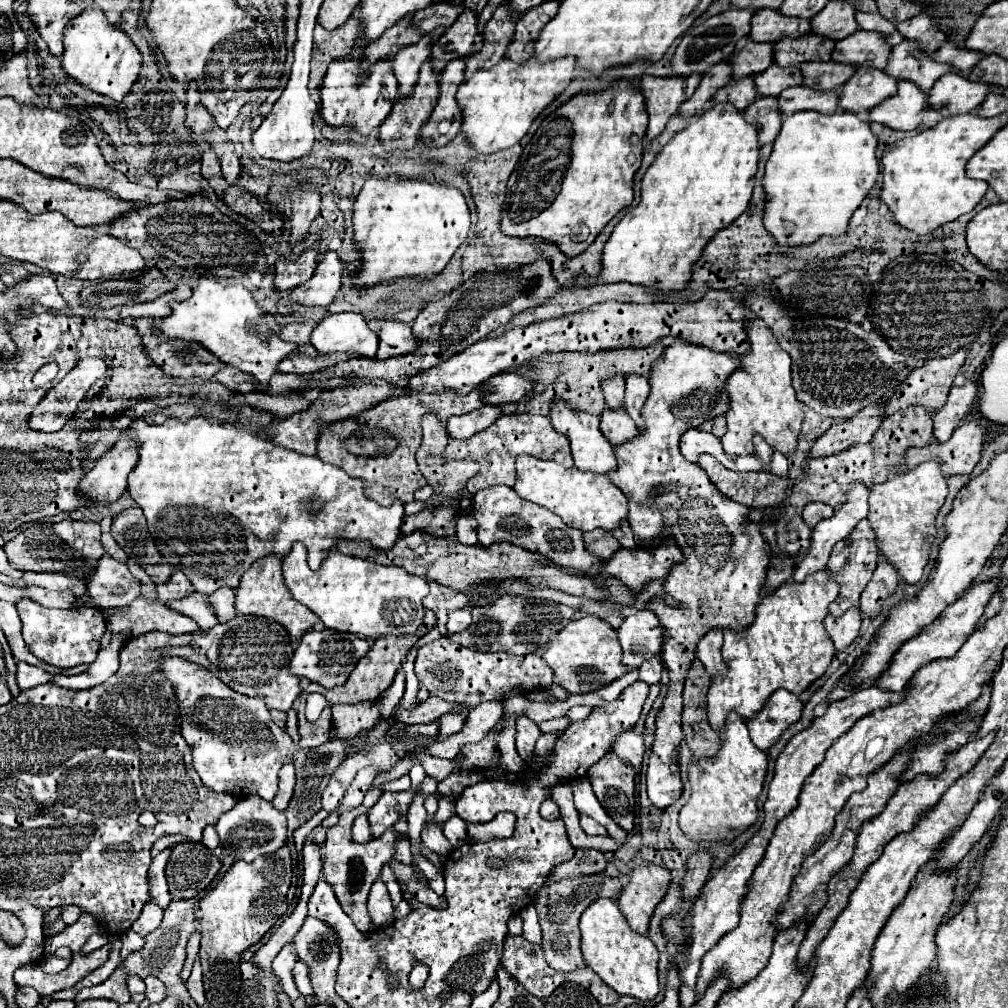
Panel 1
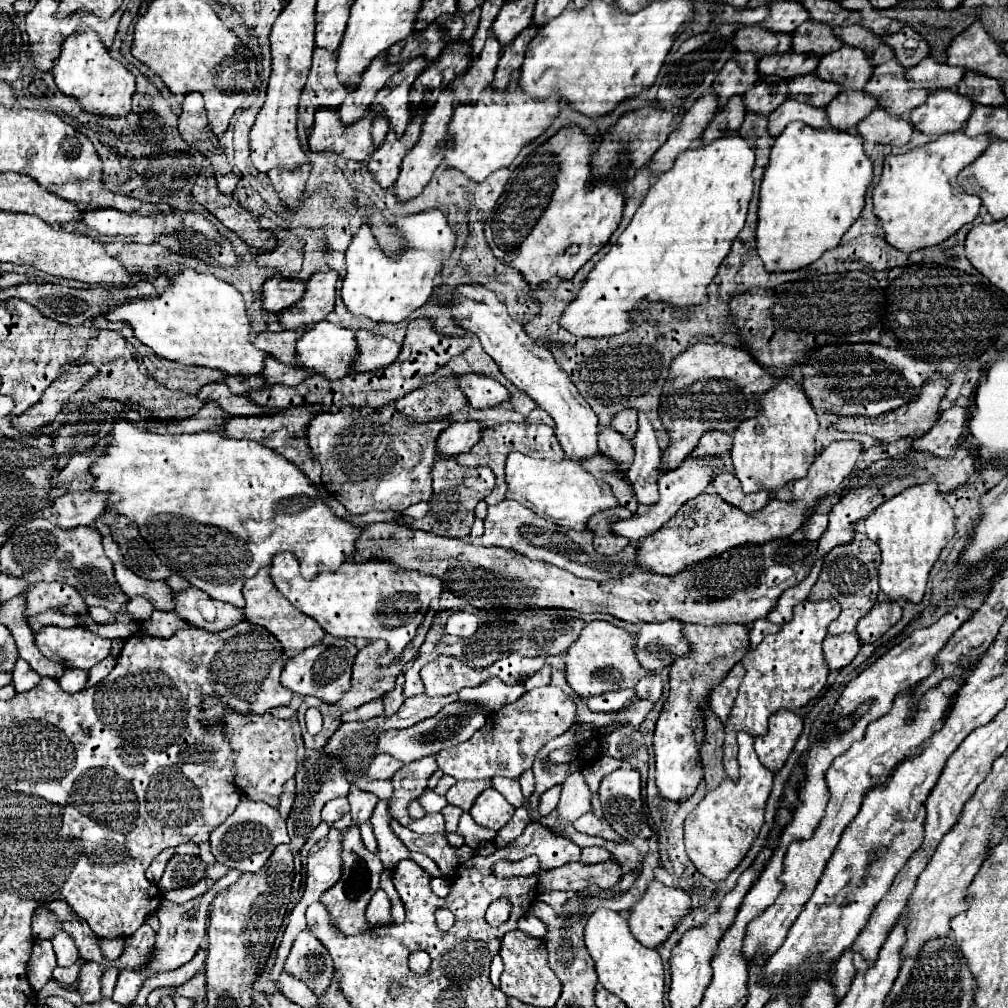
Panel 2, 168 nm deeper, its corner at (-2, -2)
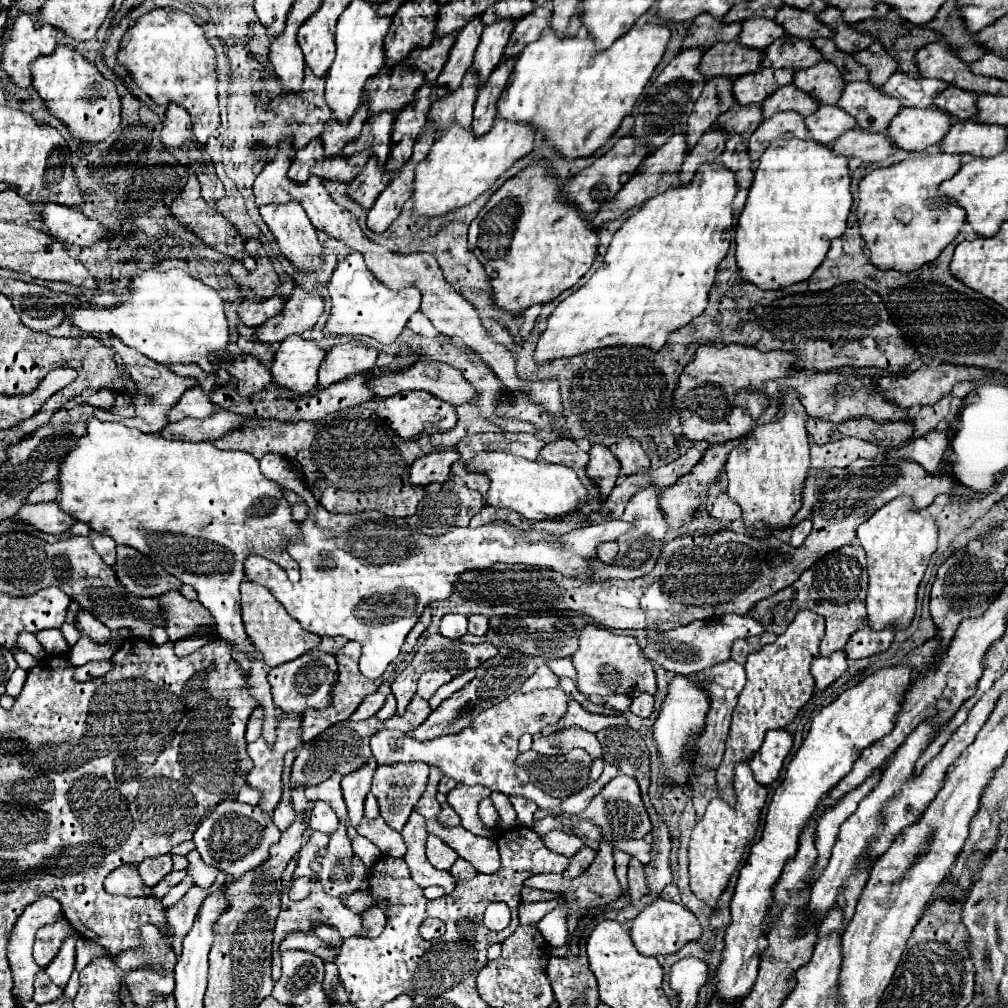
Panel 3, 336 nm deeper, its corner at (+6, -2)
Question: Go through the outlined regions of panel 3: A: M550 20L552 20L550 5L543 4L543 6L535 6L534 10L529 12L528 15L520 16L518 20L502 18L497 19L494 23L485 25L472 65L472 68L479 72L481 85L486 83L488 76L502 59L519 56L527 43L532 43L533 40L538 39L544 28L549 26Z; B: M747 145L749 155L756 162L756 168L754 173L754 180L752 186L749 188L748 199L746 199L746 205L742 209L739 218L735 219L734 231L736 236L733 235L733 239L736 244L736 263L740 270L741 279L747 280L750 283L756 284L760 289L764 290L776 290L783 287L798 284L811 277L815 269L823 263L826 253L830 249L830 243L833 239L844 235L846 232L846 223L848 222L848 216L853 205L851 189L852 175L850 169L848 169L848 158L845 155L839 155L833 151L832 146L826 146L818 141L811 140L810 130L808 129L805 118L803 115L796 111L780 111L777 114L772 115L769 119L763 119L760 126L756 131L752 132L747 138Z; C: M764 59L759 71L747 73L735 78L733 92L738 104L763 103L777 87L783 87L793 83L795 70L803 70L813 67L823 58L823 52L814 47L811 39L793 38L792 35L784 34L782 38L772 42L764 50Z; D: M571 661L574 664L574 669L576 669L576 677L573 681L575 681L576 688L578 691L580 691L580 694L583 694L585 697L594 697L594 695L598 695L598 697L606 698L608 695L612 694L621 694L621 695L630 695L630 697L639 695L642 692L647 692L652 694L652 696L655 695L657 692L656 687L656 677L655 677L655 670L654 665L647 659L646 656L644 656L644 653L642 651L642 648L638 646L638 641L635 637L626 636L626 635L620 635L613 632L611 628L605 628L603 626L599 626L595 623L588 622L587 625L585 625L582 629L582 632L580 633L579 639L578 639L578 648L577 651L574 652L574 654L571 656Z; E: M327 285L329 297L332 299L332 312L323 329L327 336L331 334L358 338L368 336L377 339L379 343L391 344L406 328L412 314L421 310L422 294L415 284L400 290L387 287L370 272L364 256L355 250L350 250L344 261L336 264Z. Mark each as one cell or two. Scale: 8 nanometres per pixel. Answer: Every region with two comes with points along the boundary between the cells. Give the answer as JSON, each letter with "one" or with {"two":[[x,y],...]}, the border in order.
{"A":{"two":[[515,20],[506,46],[503,49],[505,56]]},"B":{"two":[[810,140],[795,136],[789,131],[781,133],[765,148],[757,162]]},"C":{"two":[[761,66],[771,68],[786,66],[794,70]]},"D":"one","E":"one"}

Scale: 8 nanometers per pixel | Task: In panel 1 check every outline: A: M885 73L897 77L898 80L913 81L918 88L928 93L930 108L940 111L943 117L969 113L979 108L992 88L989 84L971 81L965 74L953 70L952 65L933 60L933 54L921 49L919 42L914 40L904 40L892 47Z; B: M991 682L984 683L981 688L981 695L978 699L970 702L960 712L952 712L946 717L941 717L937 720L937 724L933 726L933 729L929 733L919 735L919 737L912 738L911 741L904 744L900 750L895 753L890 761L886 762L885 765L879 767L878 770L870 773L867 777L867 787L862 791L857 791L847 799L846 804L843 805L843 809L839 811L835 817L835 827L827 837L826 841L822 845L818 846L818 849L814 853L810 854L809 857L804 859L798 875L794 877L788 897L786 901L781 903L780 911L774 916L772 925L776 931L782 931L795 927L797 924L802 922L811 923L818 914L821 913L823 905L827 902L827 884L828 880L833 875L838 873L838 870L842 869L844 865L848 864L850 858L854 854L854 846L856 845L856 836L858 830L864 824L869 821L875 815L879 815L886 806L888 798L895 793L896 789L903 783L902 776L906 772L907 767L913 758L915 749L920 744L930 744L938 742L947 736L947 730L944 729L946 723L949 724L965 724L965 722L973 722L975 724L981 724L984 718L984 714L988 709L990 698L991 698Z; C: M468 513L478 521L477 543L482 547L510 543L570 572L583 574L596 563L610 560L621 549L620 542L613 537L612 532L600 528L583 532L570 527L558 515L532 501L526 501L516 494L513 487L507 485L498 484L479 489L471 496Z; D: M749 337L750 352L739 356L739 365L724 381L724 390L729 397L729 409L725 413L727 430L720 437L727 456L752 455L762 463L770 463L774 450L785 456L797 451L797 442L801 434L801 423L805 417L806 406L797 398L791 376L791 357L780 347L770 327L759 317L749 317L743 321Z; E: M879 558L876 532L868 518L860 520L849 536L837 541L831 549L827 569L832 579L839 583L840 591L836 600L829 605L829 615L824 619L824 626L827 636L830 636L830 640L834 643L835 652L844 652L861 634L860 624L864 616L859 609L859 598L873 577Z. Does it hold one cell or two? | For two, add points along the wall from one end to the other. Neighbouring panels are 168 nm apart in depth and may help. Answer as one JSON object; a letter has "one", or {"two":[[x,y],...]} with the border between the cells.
{"A":{"two":[[953,70],[942,74],[933,83],[928,93]]},"B":"one","C":{"two":[[583,532],[583,546],[600,561]]},"D":{"two":[[775,449],[756,434],[752,438],[752,454]]},"E":{"two":[[858,606],[848,607],[838,616],[829,614]]}}

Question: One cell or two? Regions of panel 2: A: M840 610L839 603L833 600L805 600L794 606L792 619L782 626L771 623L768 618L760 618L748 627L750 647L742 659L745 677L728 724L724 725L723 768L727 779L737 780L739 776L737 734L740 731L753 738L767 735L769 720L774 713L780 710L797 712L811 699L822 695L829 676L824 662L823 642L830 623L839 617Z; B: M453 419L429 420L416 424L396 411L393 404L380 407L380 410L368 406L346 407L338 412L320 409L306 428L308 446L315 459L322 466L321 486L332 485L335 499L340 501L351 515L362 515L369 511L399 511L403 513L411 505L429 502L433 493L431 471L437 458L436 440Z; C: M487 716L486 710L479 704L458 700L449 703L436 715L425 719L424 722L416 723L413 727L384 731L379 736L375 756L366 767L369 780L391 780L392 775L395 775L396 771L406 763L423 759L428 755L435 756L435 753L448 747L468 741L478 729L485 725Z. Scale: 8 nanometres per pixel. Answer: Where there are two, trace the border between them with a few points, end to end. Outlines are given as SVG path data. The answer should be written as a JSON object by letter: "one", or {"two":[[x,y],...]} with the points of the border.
{"A":{"two":[[781,626],[778,631],[768,634],[755,647],[749,650]]},"B":"one","C":{"two":[[375,754],[380,752],[388,753],[405,763]]}}

